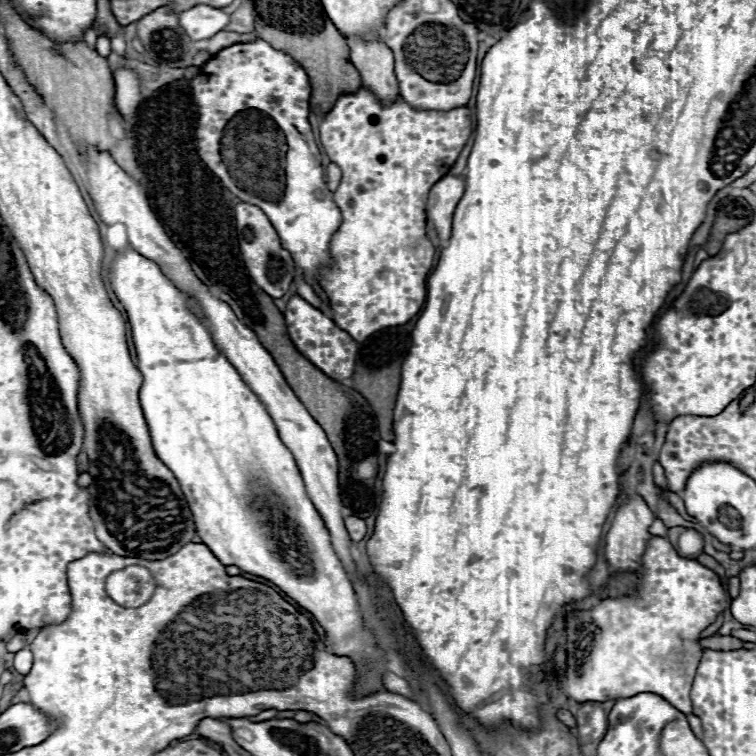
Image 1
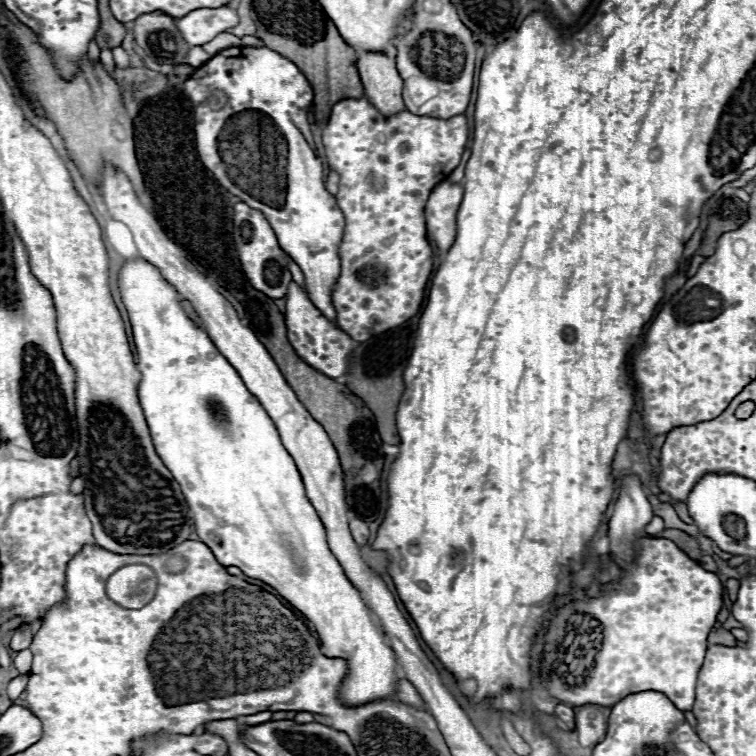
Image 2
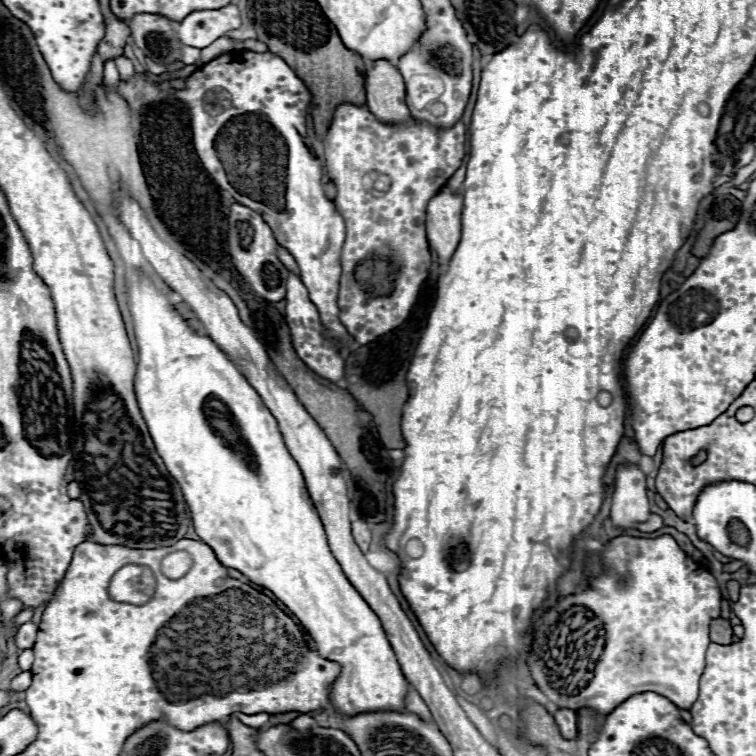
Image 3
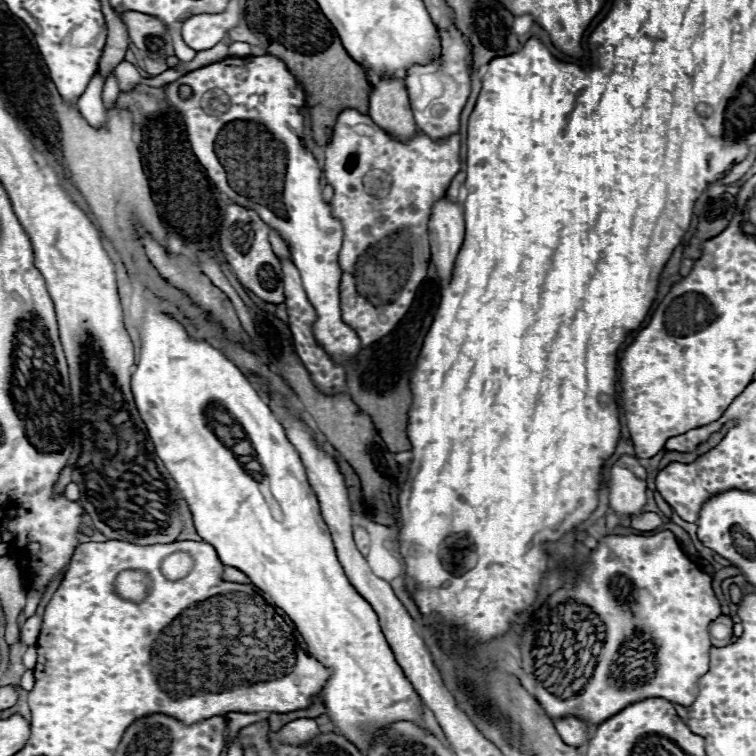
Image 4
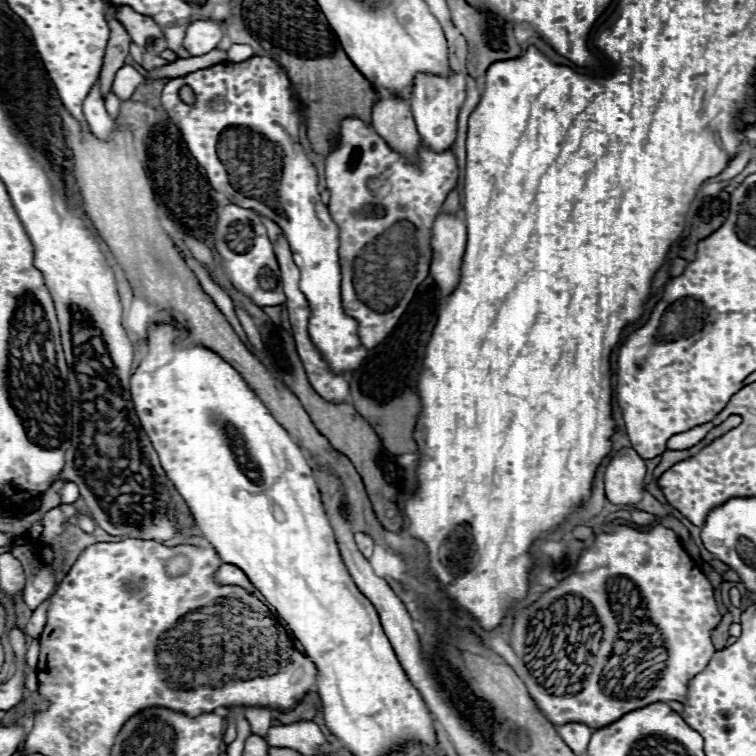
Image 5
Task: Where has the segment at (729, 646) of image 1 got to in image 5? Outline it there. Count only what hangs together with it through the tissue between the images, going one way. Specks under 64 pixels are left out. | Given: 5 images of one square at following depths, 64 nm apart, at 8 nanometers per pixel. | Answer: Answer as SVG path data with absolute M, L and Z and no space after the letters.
M724 614L724 616L722 616L722 622L712 630L712 642L714 642L714 646L716 646L718 650L722 650L724 644L726 644L726 640L730 638L730 634L728 634L730 624L732 624L732 616L730 616L730 614Z

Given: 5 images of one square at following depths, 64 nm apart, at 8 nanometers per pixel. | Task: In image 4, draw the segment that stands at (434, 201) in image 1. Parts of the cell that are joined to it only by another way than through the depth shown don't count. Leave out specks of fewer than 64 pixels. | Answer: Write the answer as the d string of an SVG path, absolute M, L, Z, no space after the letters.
M440 198L432 206L432 216L428 222L432 262L436 264L442 282L450 280L454 260L464 240L464 208L458 202Z

